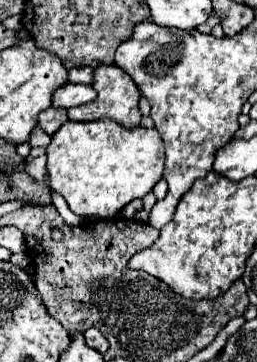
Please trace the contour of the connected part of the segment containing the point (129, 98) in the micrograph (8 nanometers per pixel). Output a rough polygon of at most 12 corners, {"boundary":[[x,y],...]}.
{"boundary":[[117,65],[93,69],[97,99],[67,111],[71,121],[141,121],[139,89]]}

